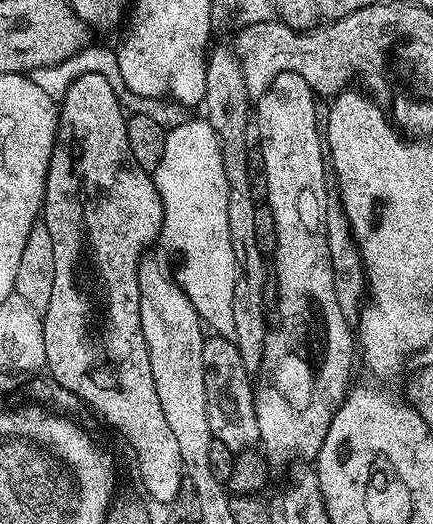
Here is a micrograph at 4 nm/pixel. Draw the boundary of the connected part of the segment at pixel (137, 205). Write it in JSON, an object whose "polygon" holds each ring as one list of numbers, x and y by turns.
{"polygon":[[86,73,86,77,78,77,66,89,62,102,58,107,58,122,56,125,56,148,52,151,50,165,48,166,48,180,44,190,44,205,42,208,42,222,46,229,50,229,50,238,54,241,54,293,50,296,50,309,43,315,44,340,46,341,46,371,58,385,64,386,70,393,76,395,81,404,89,403,110,426,116,431,121,431,132,445,136,454,136,463,140,466,140,479,144,487,160,503,168,503,182,487,182,472,180,469,180,454,178,441,174,441,174,433,170,433,170,425,166,423,166,413,162,413,162,405,158,401,158,393,154,389,154,377,150,373,150,357,145,357,142,363,116,363,116,283,120,283,120,291,132,291,136,282,136,266,139,257,145,254,144,246,148,239,161,234,164,226,164,206,156,188,153,176,134,161,134,153,130,153,130,141,126,141,126,111,120,108,120,99,117,88,110,85,102,73]]}

